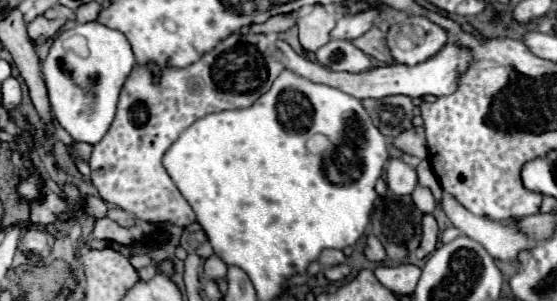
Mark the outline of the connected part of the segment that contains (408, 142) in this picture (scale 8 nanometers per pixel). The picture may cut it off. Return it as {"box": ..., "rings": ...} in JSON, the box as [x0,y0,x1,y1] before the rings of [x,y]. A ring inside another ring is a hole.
{"box":[393,127,427,159],"rings":[[[411,127],[407,131],[403,131],[401,135],[397,135],[393,139],[395,147],[401,149],[403,153],[415,155],[419,159],[427,159],[427,141],[425,141],[425,129],[423,127]]]}

